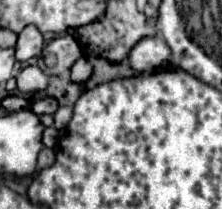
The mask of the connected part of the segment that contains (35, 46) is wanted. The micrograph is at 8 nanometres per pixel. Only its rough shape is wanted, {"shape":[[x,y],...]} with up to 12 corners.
{"shape":[[36,26],[18,34],[16,60],[40,56],[44,38]]}

